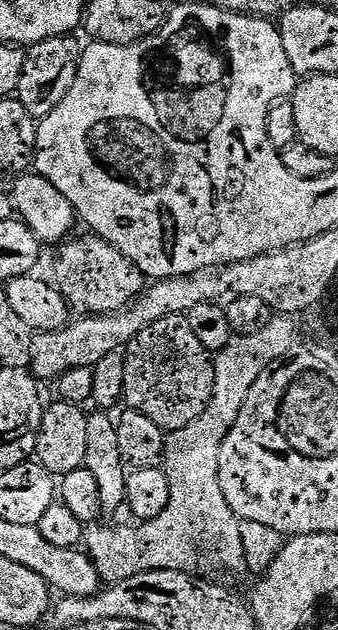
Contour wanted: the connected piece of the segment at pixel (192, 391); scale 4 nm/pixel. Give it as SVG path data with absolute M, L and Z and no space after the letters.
M163 317L143 329L125 350L123 402L163 433L180 431L204 414L212 399L215 366L188 317Z

